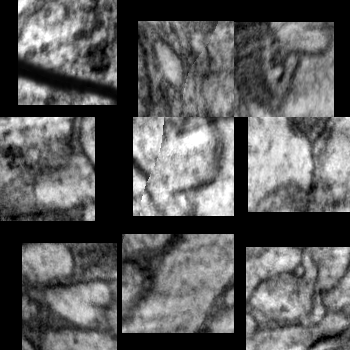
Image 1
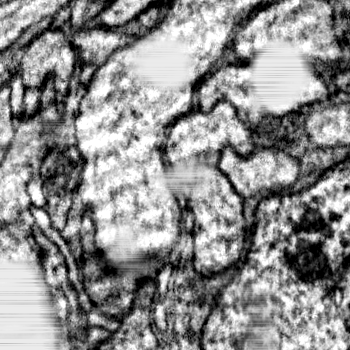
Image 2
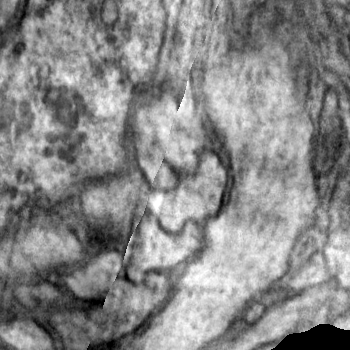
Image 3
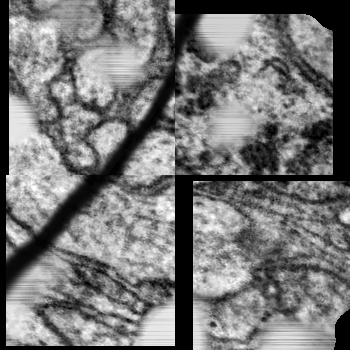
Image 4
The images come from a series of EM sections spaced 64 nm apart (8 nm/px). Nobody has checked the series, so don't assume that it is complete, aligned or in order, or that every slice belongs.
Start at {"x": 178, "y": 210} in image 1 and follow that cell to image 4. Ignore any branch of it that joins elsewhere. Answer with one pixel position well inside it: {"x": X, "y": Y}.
{"x": 75, "y": 119}

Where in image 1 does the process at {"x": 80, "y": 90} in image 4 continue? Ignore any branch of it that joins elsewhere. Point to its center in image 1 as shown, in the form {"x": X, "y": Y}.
{"x": 78, "y": 305}

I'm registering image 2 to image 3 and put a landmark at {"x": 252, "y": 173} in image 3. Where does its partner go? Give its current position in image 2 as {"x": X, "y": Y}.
{"x": 140, "y": 153}

